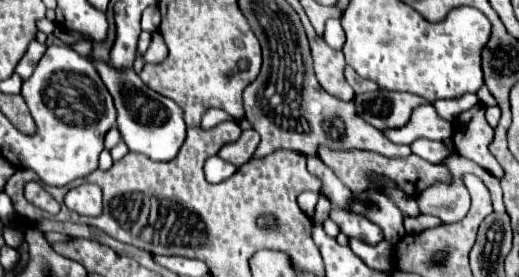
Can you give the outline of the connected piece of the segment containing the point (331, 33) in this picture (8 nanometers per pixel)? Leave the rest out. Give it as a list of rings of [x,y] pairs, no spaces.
[[[330,19],[326,22],[324,31],[324,41],[332,47],[332,49],[342,49],[344,45],[344,31],[342,31],[342,26],[339,19]]]

